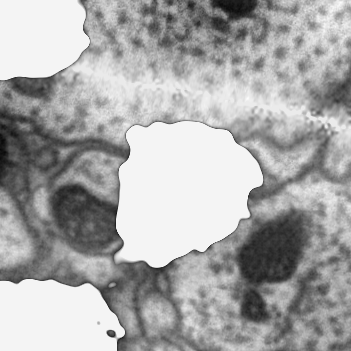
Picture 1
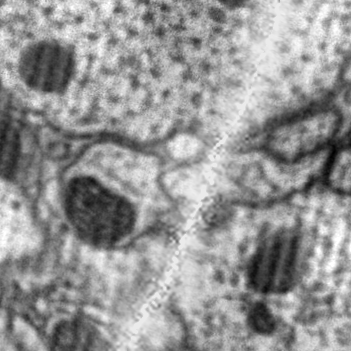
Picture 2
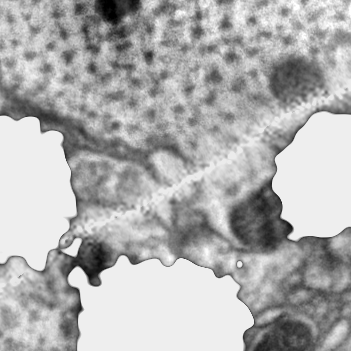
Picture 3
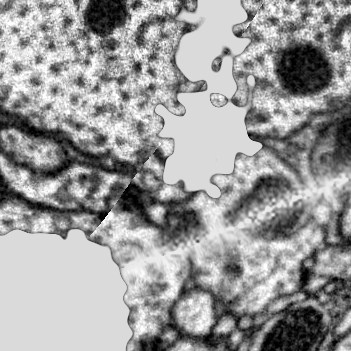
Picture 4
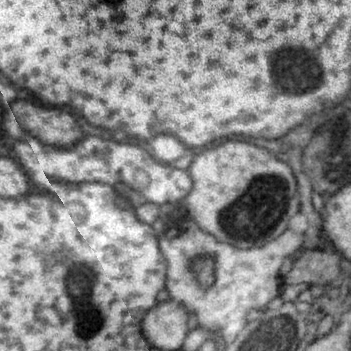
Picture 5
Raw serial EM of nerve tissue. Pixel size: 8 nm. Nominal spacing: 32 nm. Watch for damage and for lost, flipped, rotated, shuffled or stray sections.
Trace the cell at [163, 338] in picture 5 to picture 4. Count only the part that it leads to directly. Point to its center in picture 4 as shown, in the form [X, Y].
[195, 315]

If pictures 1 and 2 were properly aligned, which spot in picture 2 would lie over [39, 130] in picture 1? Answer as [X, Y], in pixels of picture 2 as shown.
[51, 123]

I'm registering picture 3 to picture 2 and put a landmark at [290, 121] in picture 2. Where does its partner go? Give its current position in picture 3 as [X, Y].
[48, 118]

